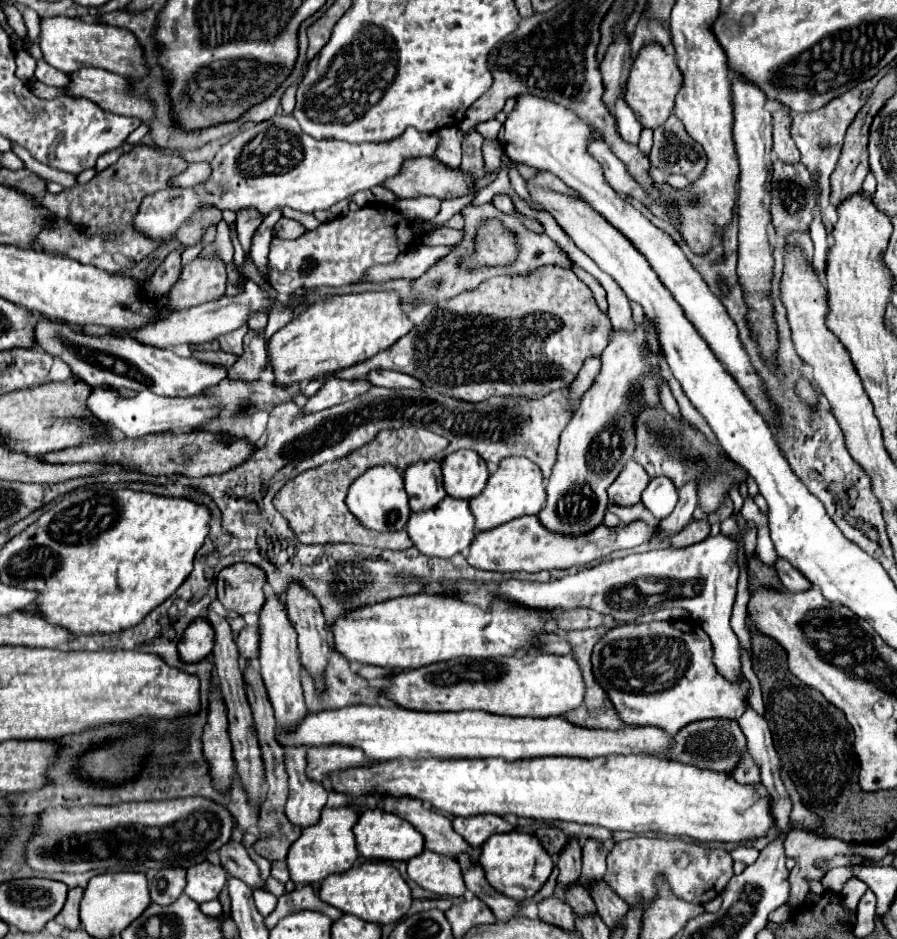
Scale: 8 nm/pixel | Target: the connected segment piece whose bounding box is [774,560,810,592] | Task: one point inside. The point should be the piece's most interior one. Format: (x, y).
(790, 577)

